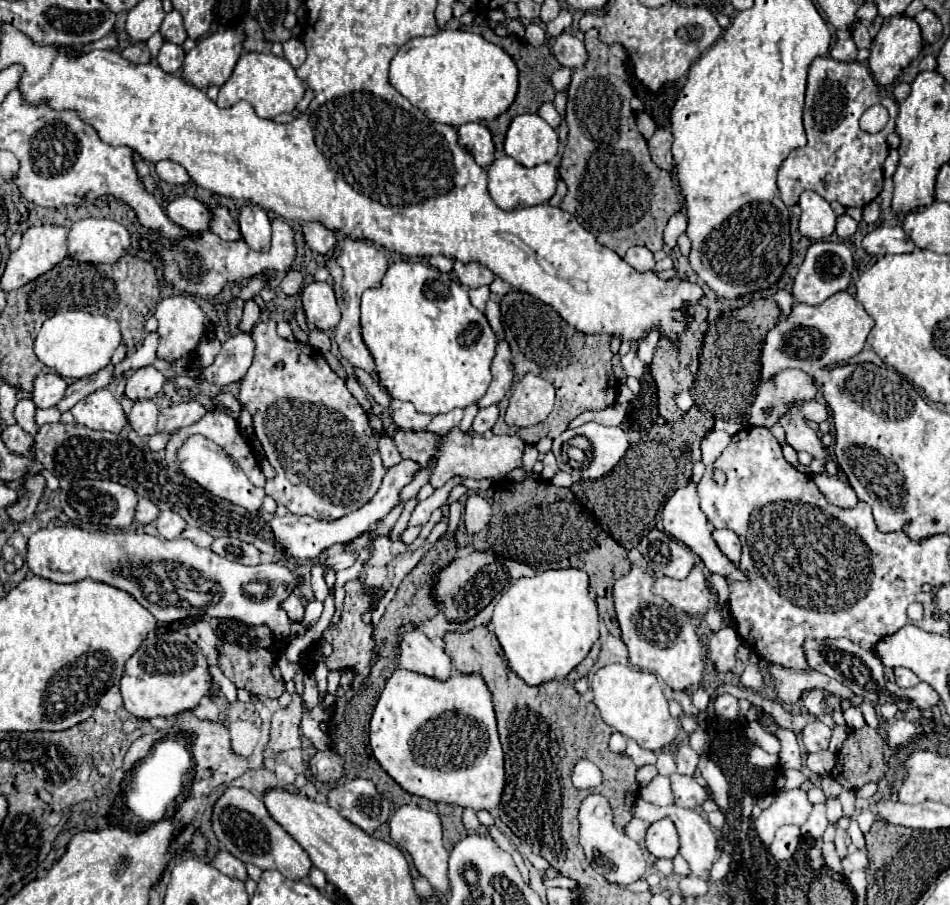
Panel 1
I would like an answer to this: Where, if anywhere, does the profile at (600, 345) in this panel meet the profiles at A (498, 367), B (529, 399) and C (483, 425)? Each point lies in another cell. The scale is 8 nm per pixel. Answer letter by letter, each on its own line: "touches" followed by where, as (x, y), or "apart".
A: touches (511, 359)
B: touches (545, 380)
C: touches (498, 417)

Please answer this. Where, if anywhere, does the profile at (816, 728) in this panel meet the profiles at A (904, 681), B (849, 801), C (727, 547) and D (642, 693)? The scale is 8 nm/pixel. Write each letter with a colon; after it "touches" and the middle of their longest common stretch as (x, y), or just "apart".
A: apart
B: apart
C: apart
D: apart

